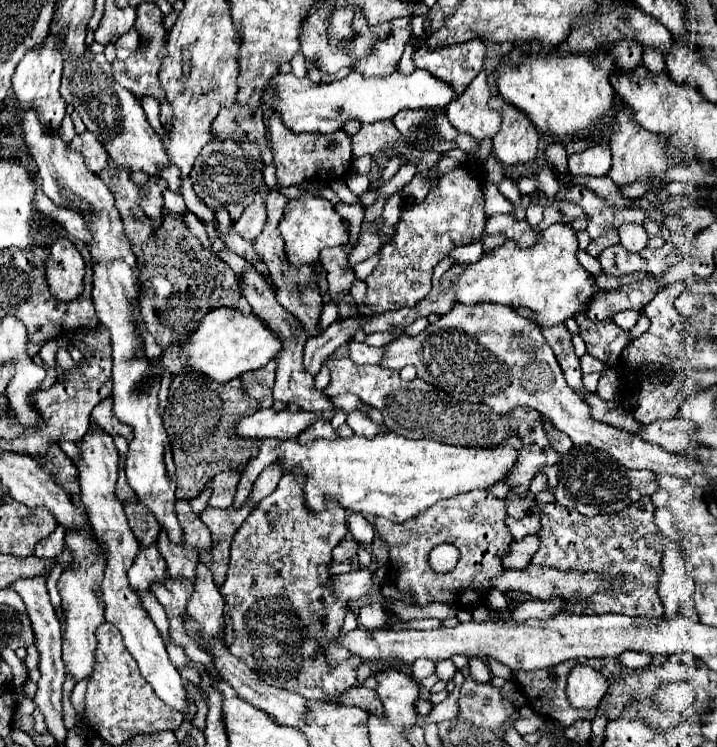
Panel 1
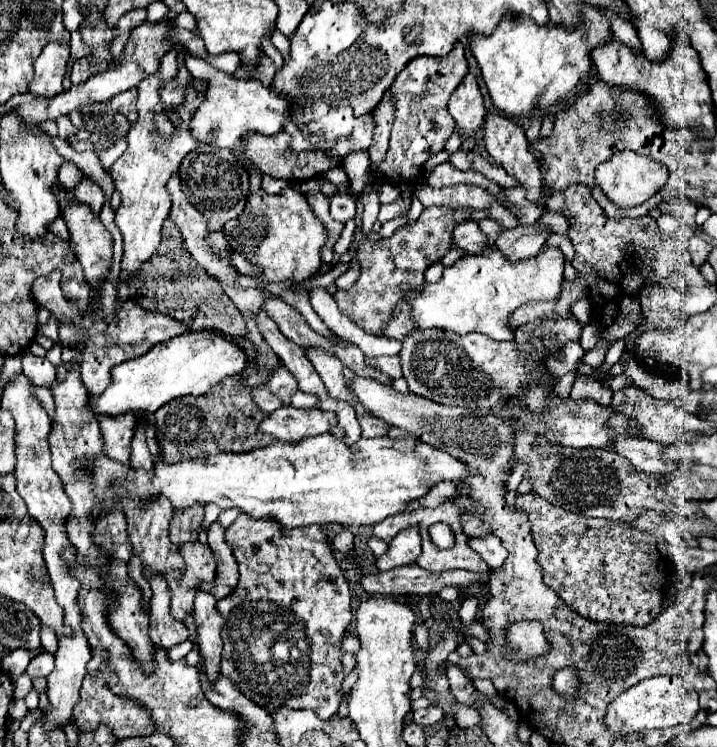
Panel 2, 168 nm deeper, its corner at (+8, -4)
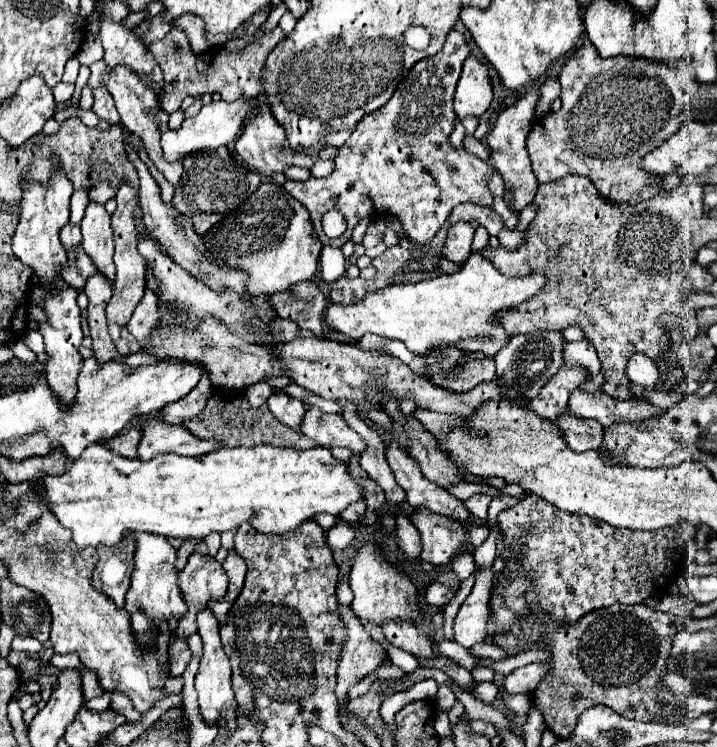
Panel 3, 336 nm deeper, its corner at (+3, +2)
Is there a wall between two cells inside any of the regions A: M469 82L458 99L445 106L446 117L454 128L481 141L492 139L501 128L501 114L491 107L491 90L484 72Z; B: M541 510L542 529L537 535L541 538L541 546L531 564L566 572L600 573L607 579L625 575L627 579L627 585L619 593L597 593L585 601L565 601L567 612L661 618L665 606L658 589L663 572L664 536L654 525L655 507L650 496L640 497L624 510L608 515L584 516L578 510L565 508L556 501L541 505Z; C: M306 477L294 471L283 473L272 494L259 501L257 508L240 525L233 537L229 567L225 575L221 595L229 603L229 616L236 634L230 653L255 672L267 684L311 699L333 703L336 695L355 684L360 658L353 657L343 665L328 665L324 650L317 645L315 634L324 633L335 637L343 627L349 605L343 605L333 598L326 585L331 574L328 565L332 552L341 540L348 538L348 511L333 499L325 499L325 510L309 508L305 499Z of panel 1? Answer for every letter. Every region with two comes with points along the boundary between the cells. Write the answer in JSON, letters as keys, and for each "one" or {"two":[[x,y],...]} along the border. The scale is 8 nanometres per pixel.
{"A":"one","B":"one","C":"one"}

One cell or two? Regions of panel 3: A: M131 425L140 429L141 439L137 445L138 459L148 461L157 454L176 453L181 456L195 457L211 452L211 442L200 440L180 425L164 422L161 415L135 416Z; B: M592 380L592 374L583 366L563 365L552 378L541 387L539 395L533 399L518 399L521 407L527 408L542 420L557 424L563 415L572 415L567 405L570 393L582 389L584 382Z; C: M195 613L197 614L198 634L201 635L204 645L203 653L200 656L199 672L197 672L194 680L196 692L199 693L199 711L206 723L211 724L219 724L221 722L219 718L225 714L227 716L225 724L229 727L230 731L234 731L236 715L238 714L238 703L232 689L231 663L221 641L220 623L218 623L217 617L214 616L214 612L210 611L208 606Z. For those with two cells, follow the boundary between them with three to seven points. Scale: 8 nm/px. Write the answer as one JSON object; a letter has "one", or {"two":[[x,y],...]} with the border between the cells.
{"A":"one","B":"one","C":"one"}

